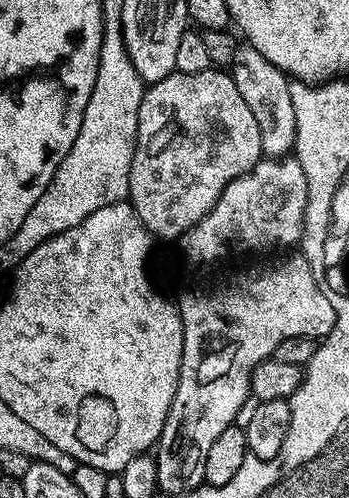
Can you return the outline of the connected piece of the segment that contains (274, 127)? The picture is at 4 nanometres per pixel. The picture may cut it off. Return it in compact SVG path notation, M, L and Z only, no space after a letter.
M240 48L234 57L232 77L244 104L252 111L256 119L256 128L260 128L262 153L275 160L289 155L296 140L295 109L292 108L291 79L276 64L272 64L260 52L251 48Z

